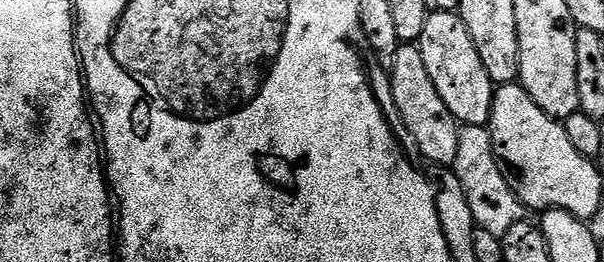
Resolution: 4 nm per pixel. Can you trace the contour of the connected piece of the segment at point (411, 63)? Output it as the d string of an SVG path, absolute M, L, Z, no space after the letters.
M403 45L399 53L395 53L395 65L388 76L395 109L399 109L399 117L403 117L405 131L411 133L420 158L430 159L430 164L439 167L452 168L455 153L459 153L461 127L443 97L439 97L439 89L435 89L435 81L431 81L431 73L427 73L420 46Z

